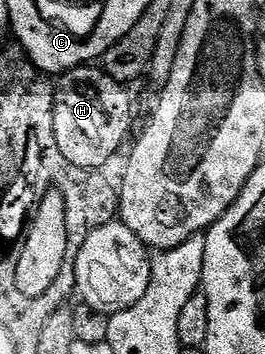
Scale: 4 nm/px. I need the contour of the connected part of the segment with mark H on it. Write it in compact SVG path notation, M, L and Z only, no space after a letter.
M83 65L67 71L57 80L54 97L55 135L59 153L72 167L102 169L130 135L134 107L123 84L98 65Z

